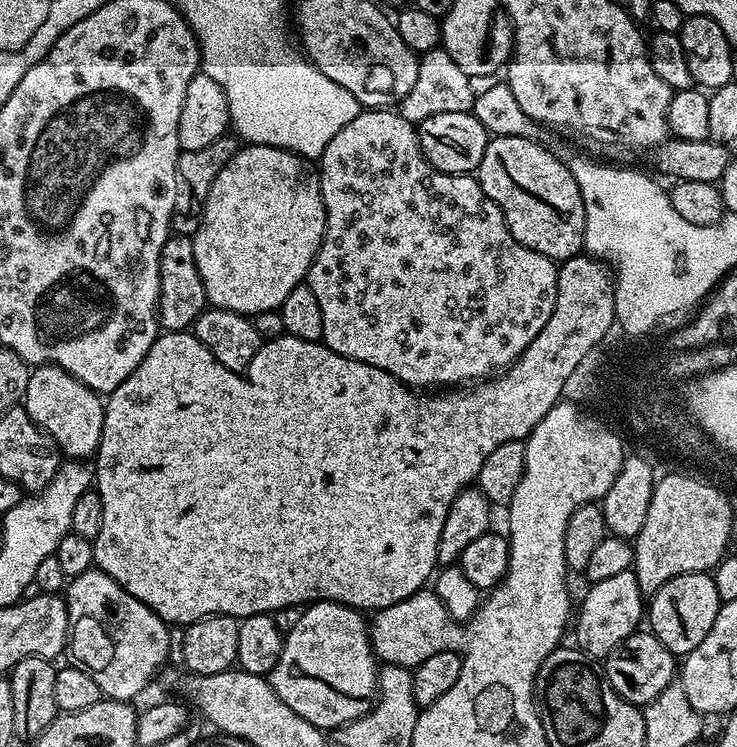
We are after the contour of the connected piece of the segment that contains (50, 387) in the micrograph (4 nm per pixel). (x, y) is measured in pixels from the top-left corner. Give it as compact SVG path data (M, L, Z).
M38 364L29 371L28 385L22 406L26 414L60 447L65 457L87 461L95 457L102 438L105 401L101 393L90 390L74 374L62 370L57 364Z

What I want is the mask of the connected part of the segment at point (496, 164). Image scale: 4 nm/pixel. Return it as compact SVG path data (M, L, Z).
M492 136L474 175L480 181L484 193L502 210L506 226L519 244L546 258L563 262L584 252L586 210L582 206L578 182L574 182L574 174L570 174L567 163L563 159L559 160L554 153L547 152L542 145L521 136Z

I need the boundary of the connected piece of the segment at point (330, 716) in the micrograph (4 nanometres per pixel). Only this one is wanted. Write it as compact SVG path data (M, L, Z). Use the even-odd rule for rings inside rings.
M333 600L313 602L303 611L293 622L292 629L287 629L282 654L278 654L278 662L270 673L270 683L274 694L278 694L294 714L306 718L315 728L339 730L359 716L365 716L378 695L378 661L368 637L370 624L363 611L335 604Z

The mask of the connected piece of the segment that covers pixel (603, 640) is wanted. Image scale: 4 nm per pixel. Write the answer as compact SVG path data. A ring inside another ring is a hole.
M629 570L615 578L606 578L587 589L574 616L575 643L593 658L606 658L623 640L641 627L646 612L646 597L641 594L635 571Z

